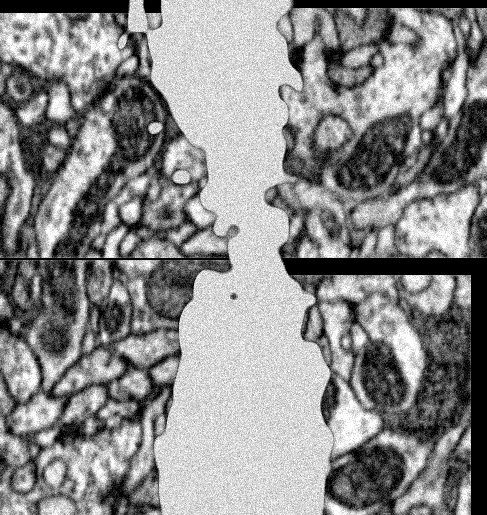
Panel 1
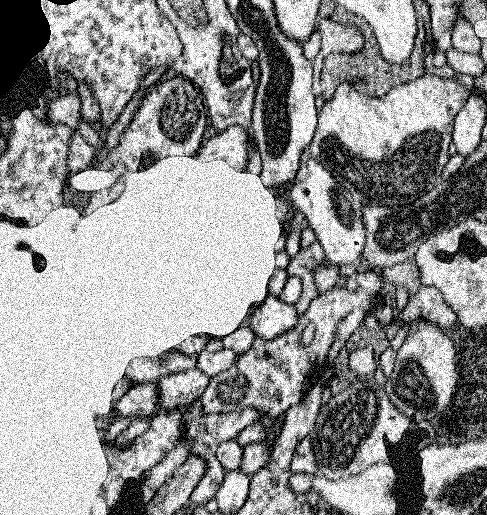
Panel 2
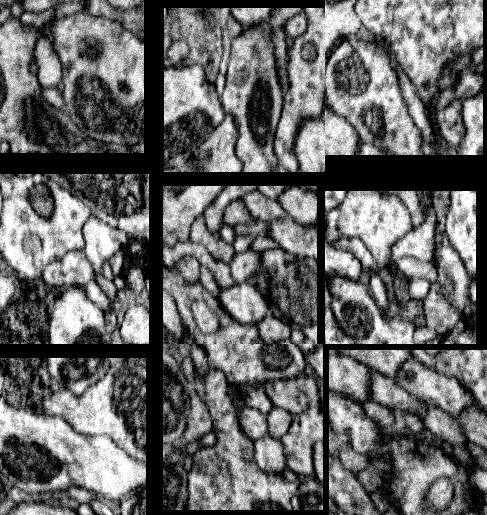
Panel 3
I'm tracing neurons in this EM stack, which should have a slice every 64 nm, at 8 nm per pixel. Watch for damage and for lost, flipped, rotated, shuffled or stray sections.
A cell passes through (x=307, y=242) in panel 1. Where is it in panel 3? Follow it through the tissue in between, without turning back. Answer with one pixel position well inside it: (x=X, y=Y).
(x=189, y=268)

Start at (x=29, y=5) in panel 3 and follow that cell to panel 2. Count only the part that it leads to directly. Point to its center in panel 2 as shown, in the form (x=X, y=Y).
(x=461, y=64)

